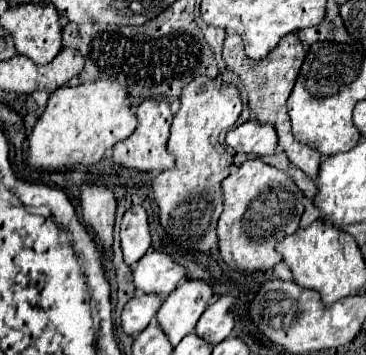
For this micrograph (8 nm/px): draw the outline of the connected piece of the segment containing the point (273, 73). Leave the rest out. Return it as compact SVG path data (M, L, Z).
M294 33L284 35L280 39L280 43L276 45L276 49L270 51L268 57L264 57L264 59L250 59L250 57L246 57L242 39L238 39L238 35L228 35L226 41L224 41L224 47L222 47L222 61L224 61L226 69L238 75L240 87L248 95L248 105L252 109L252 119L258 121L260 125L266 125L266 123L274 125L276 133L278 133L280 149L288 155L288 159L298 169L302 169L306 175L310 175L314 179L316 173L318 173L320 155L312 147L308 147L308 145L304 145L304 143L294 139L294 135L290 131L290 117L286 113L286 99L292 93L292 87L296 83L300 65L304 61L304 55L306 55L306 51L304 51L300 39Z

